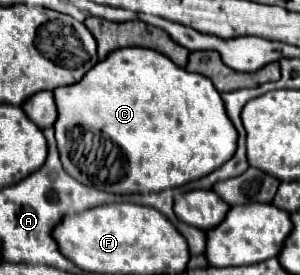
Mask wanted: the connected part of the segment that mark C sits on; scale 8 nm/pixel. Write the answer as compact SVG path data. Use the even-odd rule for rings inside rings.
M126 47L112 51L80 83L54 89L54 101L58 107L56 143L64 169L76 181L100 191L150 193L180 187L212 173L236 151L236 129L212 81L176 67L166 55L152 49Z

